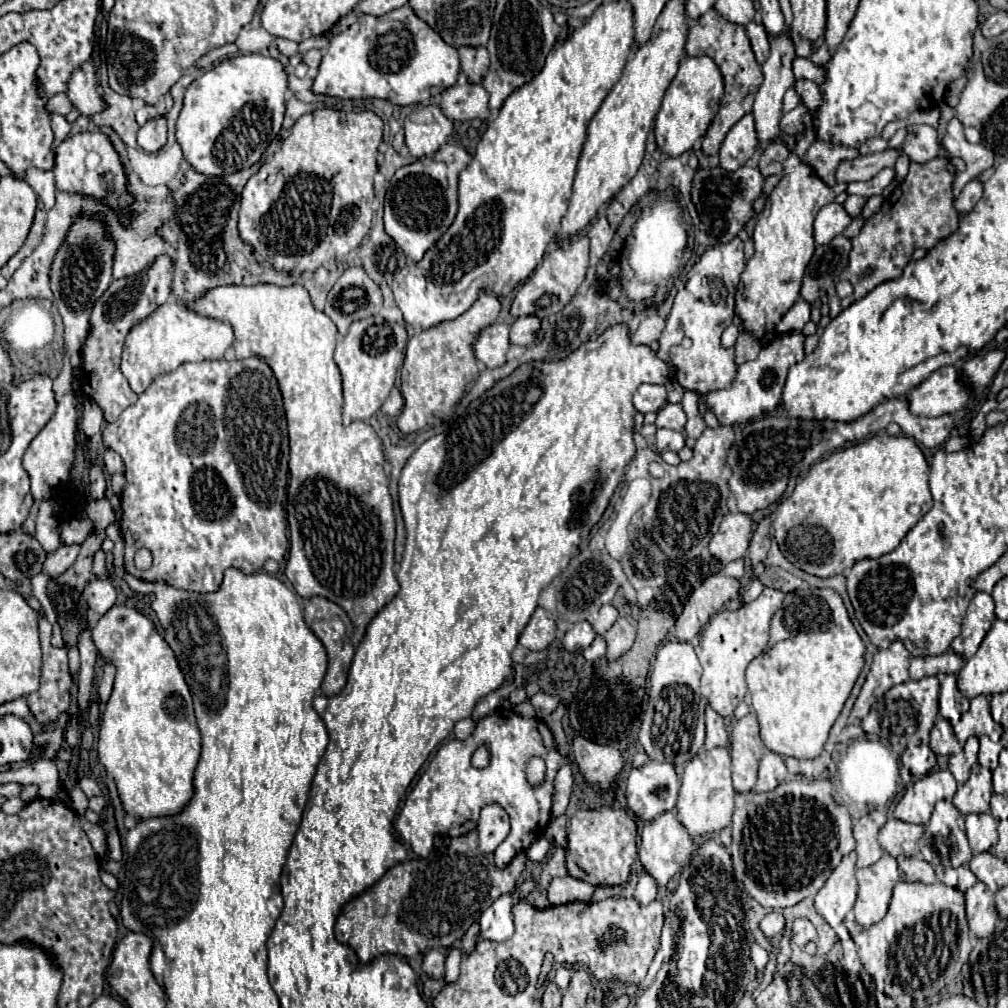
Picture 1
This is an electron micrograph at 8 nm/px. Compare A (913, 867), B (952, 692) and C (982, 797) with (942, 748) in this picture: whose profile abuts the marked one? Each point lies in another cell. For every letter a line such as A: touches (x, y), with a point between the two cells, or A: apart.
A: apart
B: touches (946, 719)
C: apart

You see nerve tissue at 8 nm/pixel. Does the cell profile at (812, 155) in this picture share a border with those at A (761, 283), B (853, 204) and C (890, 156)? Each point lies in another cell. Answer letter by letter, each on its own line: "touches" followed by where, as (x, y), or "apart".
A: touches (817, 173)
B: apart
C: touches (839, 164)

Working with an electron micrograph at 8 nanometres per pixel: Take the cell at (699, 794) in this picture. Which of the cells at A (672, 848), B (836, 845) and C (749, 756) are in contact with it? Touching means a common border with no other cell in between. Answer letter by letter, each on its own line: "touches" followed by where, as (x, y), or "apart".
A: touches (683, 826)
B: touches (733, 810)
C: touches (730, 771)

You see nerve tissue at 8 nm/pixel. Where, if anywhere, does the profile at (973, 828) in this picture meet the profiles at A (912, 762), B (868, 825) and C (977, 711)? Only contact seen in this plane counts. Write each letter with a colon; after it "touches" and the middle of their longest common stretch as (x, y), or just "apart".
A: apart
B: apart
C: apart

